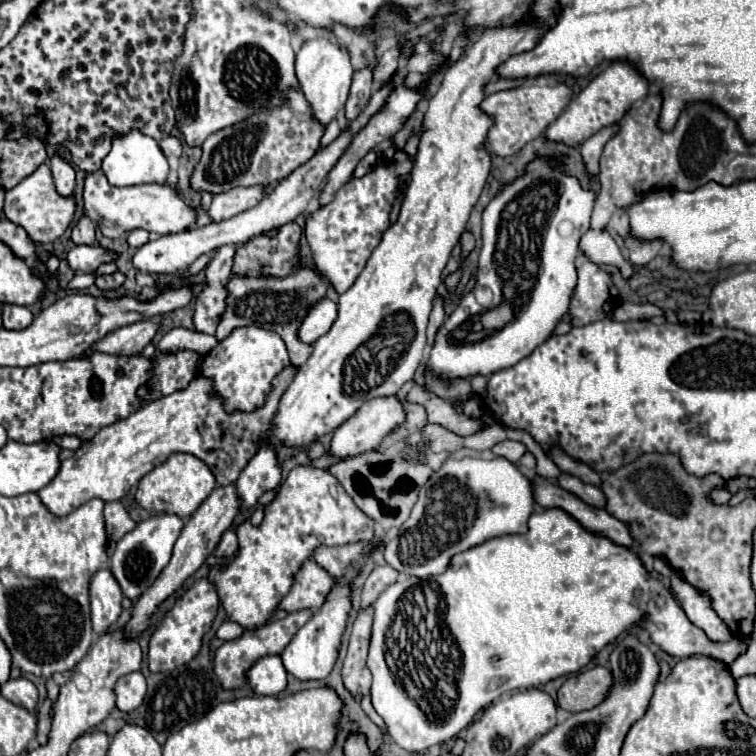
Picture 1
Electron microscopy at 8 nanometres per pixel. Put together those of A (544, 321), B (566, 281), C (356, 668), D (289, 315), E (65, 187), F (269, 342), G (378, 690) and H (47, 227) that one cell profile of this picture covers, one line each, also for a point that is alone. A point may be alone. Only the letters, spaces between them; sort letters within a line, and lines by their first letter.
A B
C
D
E
F
G
H

